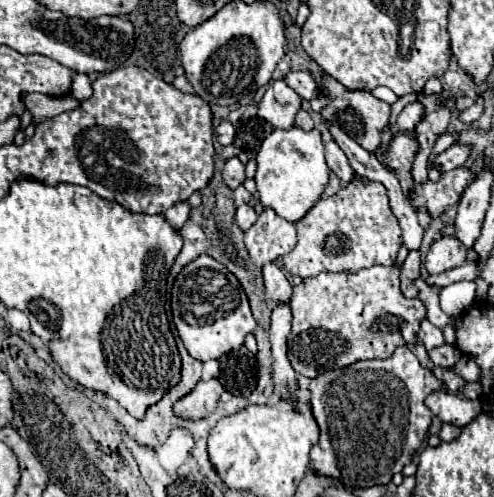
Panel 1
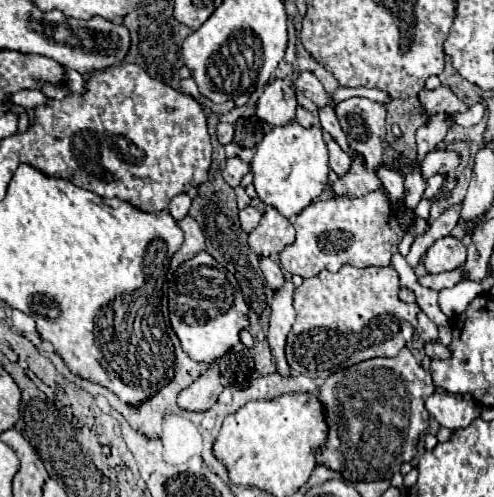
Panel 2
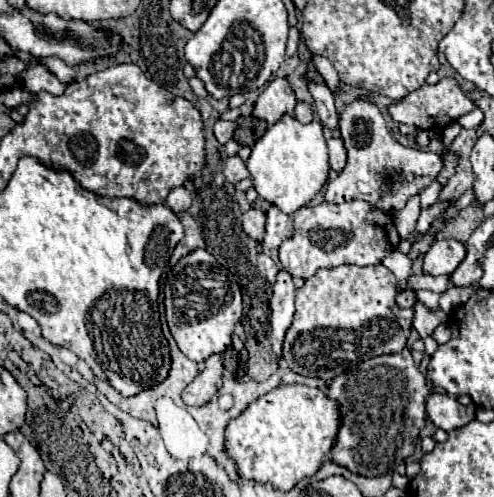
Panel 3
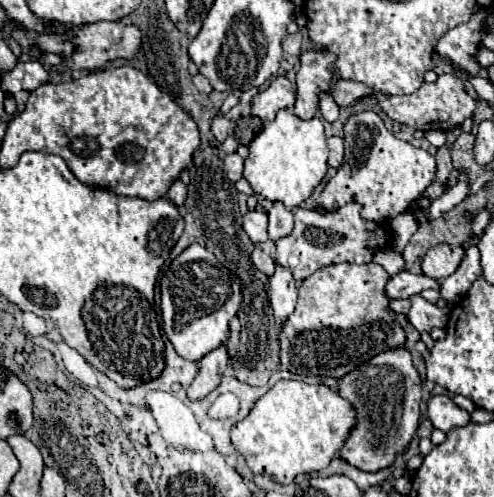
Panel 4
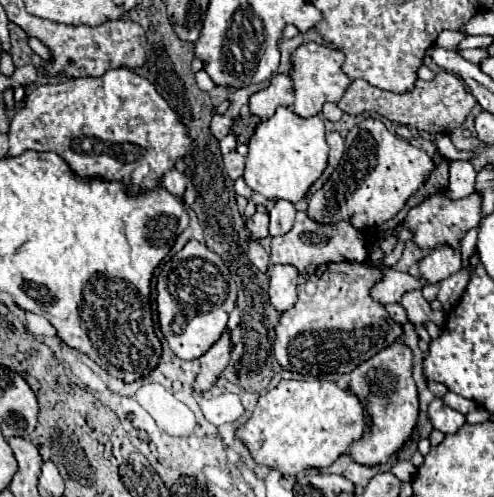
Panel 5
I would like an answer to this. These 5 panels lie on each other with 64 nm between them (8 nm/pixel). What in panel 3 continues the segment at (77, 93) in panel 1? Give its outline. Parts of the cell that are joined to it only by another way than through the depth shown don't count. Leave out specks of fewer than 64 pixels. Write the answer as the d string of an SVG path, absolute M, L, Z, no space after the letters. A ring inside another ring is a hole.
M46 58L44 64L48 66L48 70L50 70L60 82L64 82L64 84L74 84L74 82L76 82L76 72L74 72L74 68L66 66L60 58Z

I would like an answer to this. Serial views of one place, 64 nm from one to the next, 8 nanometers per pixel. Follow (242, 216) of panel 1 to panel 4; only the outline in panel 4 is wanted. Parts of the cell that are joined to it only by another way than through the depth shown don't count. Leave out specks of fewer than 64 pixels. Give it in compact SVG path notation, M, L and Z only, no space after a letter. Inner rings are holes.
M252 210L244 216L244 224L242 224L244 232L250 236L252 242L266 242L268 240L268 234L266 234L266 228L268 228L268 216L266 212L260 212L260 210Z

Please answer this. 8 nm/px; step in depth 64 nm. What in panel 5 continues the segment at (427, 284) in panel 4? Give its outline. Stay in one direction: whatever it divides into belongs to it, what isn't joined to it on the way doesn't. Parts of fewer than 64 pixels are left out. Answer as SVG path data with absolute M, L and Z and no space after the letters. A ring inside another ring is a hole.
M384 270L384 278L380 280L380 284L376 284L372 288L372 298L380 300L380 304L392 304L392 302L400 302L402 296L406 292L412 290L420 290L424 288L428 282L422 278L414 278L408 272L398 272L398 270Z

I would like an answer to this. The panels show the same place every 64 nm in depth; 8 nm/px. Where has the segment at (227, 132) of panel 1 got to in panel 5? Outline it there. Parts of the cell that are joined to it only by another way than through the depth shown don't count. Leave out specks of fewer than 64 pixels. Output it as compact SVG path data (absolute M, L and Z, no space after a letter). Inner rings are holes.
M214 114L210 130L218 140L222 140L226 134L230 134L230 128L232 128L232 118L222 116L222 114Z

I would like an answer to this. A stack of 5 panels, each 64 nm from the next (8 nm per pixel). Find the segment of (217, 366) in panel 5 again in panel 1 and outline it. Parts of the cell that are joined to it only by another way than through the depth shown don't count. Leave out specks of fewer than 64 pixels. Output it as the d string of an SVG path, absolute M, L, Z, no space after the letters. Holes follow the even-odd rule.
M216 378L210 382L198 382L196 388L188 396L180 398L174 404L174 416L184 418L184 420L208 418L216 410L222 390L224 388Z

